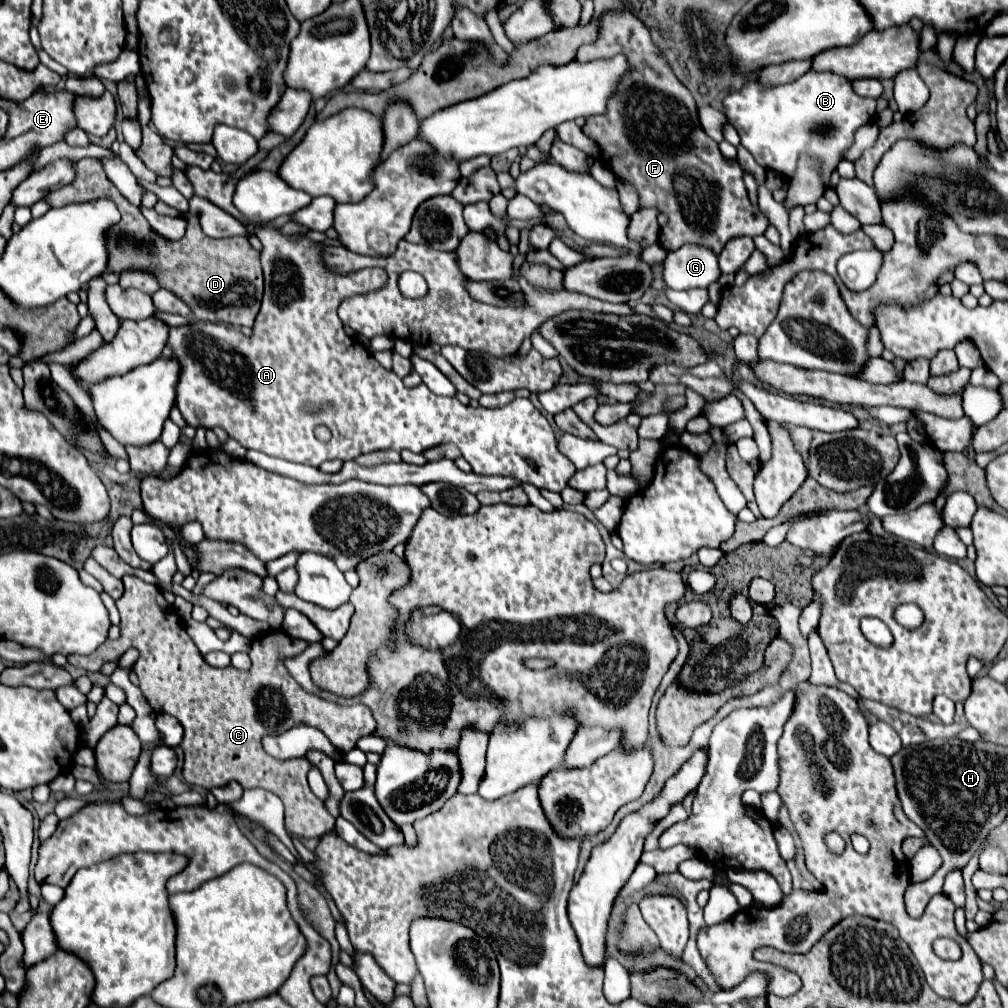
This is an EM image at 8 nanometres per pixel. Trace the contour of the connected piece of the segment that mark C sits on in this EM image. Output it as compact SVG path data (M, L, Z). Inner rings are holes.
M124 576L122 582L126 588L124 596L118 600L118 612L122 618L122 622L120 622L122 636L118 640L106 640L100 648L96 648L96 652L92 652L88 656L70 654L68 662L74 666L80 666L84 670L90 670L90 672L100 672L102 664L118 660L118 650L122 654L128 648L136 648L140 652L140 658L134 662L132 668L136 670L136 674L140 678L140 690L144 692L144 696L152 704L152 708L156 708L156 712L172 714L184 726L184 740L182 740L184 768L182 768L182 772L184 772L184 780L188 784L212 790L216 786L224 786L230 780L236 780L242 784L242 788L270 790L284 802L286 830L292 836L320 838L326 832L330 832L334 828L334 818L326 812L324 804L314 796L309 788L307 776L312 763L307 758L290 759L287 760L287 767L282 767L282 761L270 759L270 754L260 752L260 738L264 734L284 732L290 728L290 724L292 726L306 724L306 726L322 730L336 750L348 752L354 748L358 738L368 736L372 732L372 728L376 726L372 710L366 706L348 706L348 708L338 706L338 708L334 708L334 704L302 690L300 684L290 674L276 672L274 664L280 664L280 657L284 661L287 657L295 656L304 651L309 644L304 640L296 639L296 642L289 642L289 647L280 647L280 632L268 632L262 638L251 642L248 653L251 659L251 668L248 672L242 672L234 666L226 666L226 668L206 666L204 656L200 654L200 650L196 648L192 638L186 634L178 614L164 600L160 588L156 584L148 584L148 582L140 580L136 576Z

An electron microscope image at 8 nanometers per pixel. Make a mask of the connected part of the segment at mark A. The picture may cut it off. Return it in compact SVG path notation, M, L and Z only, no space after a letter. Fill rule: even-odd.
M258 228L256 230L256 236L260 238L262 242L262 268L264 268L264 282L266 282L266 288L264 288L264 298L262 298L262 308L256 316L256 322L254 322L254 328L252 328L252 334L250 336L244 336L240 332L240 328L236 326L228 326L228 324L212 324L212 322L200 322L200 320L194 320L186 326L176 326L176 328L170 328L170 338L168 338L168 346L172 348L172 354L180 366L180 374L178 374L178 382L176 382L176 406L180 408L184 420L190 424L190 426L204 426L204 428L214 428L214 426L220 426L224 428L234 440L238 440L244 448L252 448L252 450L258 450L258 452L264 452L268 456L276 456L276 458L284 458L284 460L290 460L290 462L300 462L300 464L310 464L310 466L320 466L324 460L332 460L332 458L340 458L340 460L354 460L358 456L362 456L364 452L376 452L376 450L412 450L416 454L432 448L432 446L438 446L438 444L444 444L444 442L452 442L460 448L462 456L472 464L472 470L476 474L488 474L488 476L512 476L520 482L528 482L528 484L534 484L536 488L540 490L552 490L552 492L562 492L566 486L568 486L568 480L572 478L572 474L576 472L574 464L564 458L558 448L556 448L556 440L554 440L554 432L548 424L548 420L534 408L534 404L528 400L528 398L516 398L512 400L508 406L504 408L472 408L472 406L464 406L458 402L458 398L444 398L444 396L436 396L432 394L424 384L416 386L416 388L406 388L402 384L402 380L392 372L392 370L386 370L382 368L380 364L376 364L376 358L372 356L372 352L368 348L364 348L358 340L350 338L344 328L342 328L342 320L338 318L338 306L344 298L350 298L350 296L356 296L356 294L368 294L368 292L374 292L374 290L380 290L384 288L384 284L388 282L388 274L384 268L364 268L360 272L354 272L352 276L332 276L330 272L324 272L324 268L320 268L320 248L308 240L300 240L300 242L292 242L288 240L286 236L278 234L276 230L270 230L270 228ZM306 402L312 402L312 404L324 404L328 408L328 412L318 412L318 414L308 414L304 412L304 404ZM316 426L326 426L330 428L332 432L332 440L330 442L320 442L314 434Z

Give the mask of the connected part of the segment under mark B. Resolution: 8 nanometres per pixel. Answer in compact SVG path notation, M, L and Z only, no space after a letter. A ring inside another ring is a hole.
M806 72L798 80L790 84L782 84L780 88L760 88L756 80L750 80L742 90L732 92L724 98L724 114L728 122L738 130L742 146L756 158L760 166L766 170L780 172L782 176L790 178L796 172L800 156L808 156L820 164L820 176L824 184L830 182L832 172L836 170L838 162L844 160L846 150L854 144L854 132L872 122L876 116L876 100L860 98L854 90L850 80L844 80L832 72Z

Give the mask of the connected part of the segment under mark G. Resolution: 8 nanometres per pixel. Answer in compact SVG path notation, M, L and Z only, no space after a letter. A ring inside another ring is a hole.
M684 244L682 248L668 252L662 268L664 282L672 290L708 288L722 276L718 254L702 244Z

